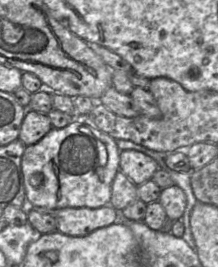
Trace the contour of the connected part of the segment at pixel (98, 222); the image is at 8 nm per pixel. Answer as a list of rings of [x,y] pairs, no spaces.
[[[110,204],[99,208],[62,208],[52,211],[57,230],[68,236],[86,236],[98,228],[109,226],[118,220],[118,212]]]

